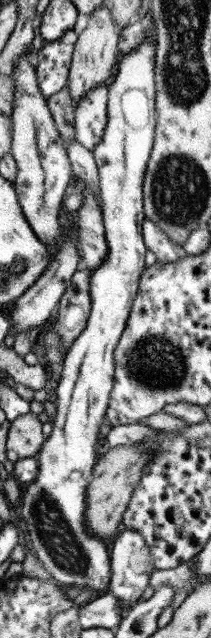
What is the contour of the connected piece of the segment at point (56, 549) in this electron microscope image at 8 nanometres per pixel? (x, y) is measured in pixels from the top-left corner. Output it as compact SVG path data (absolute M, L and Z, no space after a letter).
M146 16L144 23L144 43L140 43L134 51L124 56L118 66L118 74L110 84L107 102L108 122L96 149L92 151L98 174L100 177L101 210L105 226L105 237L108 243L108 256L96 270L90 270L90 298L91 311L80 336L71 342L63 360L62 371L55 393L56 412L53 416L53 427L50 436L37 452L38 476L31 482L23 485L20 498L20 514L26 524L32 548L42 567L48 571L61 585L78 585L86 589L105 594L111 585L110 558L108 557L109 543L100 537L92 536L84 526L84 497L93 475L93 468L101 453L97 446L100 426L104 420L109 405L109 396L114 384L116 366L114 353L119 338L128 322L136 293L140 286L140 275L143 273L146 245L143 241L143 180L147 164L153 150L156 124L156 41L152 32L156 31L156 22L152 16Z

